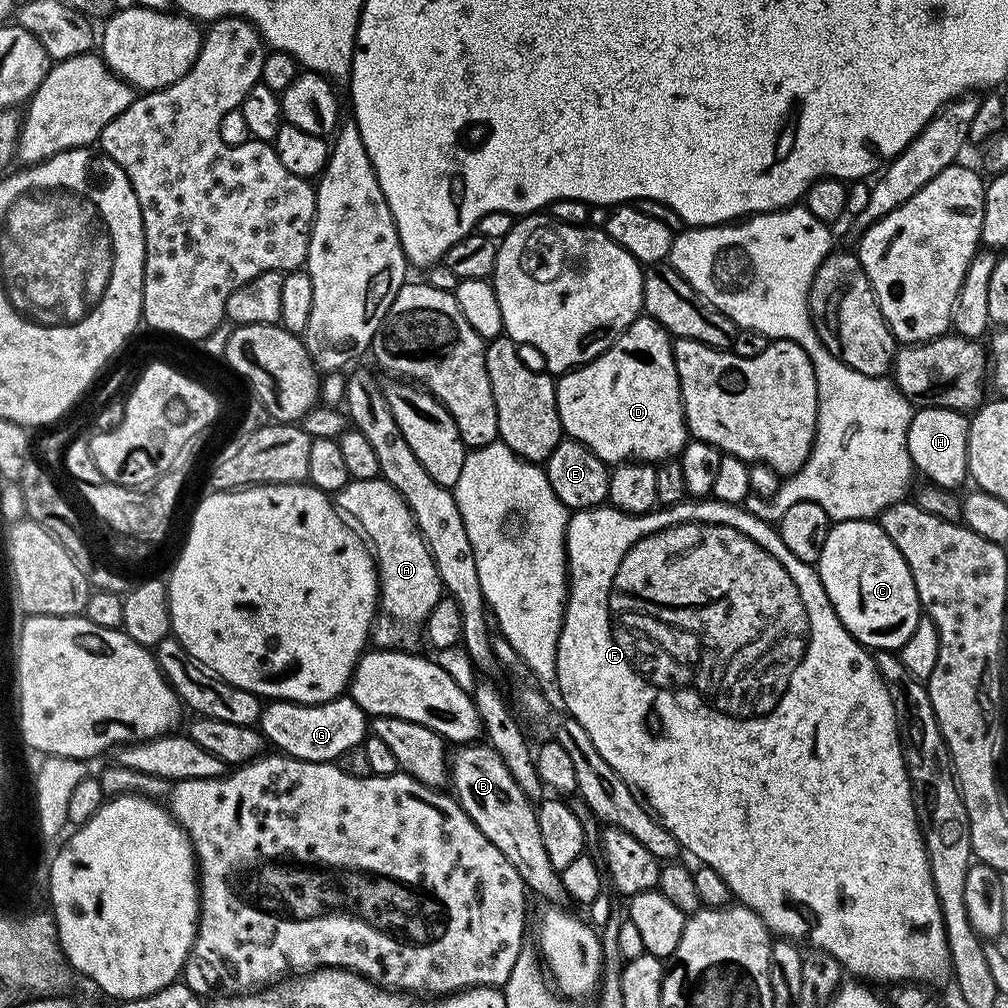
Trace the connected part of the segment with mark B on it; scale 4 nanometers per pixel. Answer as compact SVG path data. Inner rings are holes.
M473 742L469 745L457 747L449 759L451 791L454 799L460 804L461 810L469 816L486 834L502 854L518 870L525 885L532 888L540 896L545 896L548 902L556 902L556 884L560 880L560 872L550 864L546 854L542 833L539 830L537 805L514 782L514 774L506 766L505 760L491 748L491 745L482 742Z

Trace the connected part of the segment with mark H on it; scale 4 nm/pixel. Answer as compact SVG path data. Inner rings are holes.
M921 407L913 411L908 427L908 449L913 469L937 488L956 490L968 475L968 425L969 417L949 408Z

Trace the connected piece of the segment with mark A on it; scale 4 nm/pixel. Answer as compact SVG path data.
M382 478L349 480L346 486L342 486L340 492L335 493L334 503L349 521L356 520L357 525L355 524L355 527L357 529L360 527L364 531L365 537L363 536L363 539L370 545L370 551L376 562L380 594L378 597L378 615L370 633L371 643L380 650L415 649L417 647L415 644L421 643L422 629L428 621L430 610L434 610L434 606L442 599L442 585L438 578L438 570L434 566L434 558L414 522L412 511L406 506L402 494L398 494L398 490L394 490L394 486L390 486L390 482L386 482Z

